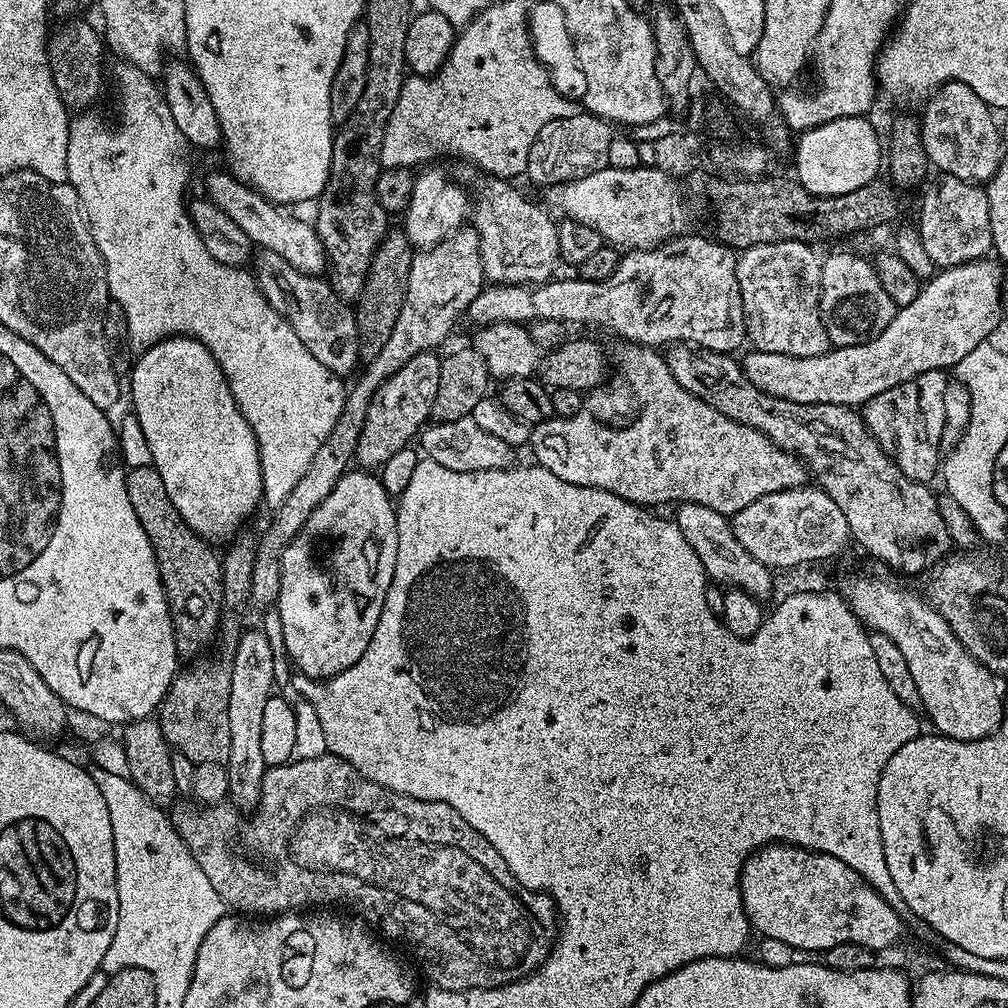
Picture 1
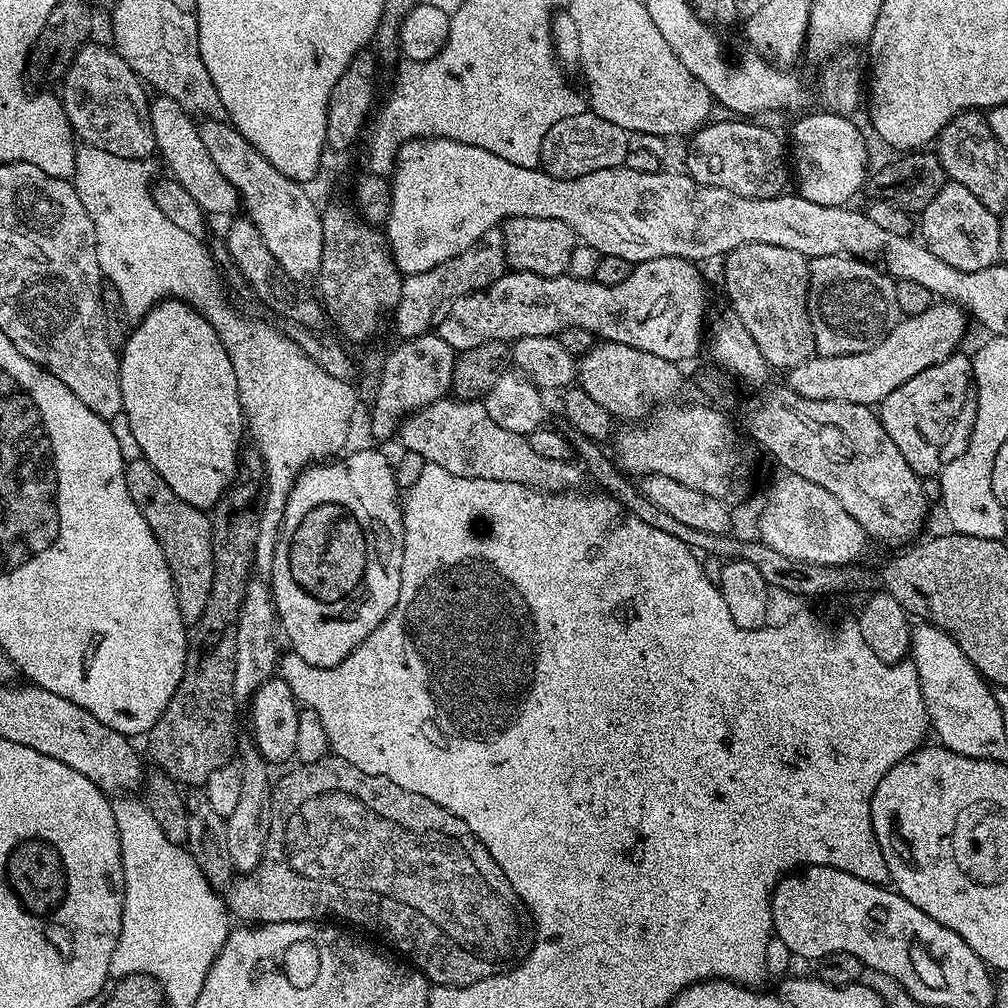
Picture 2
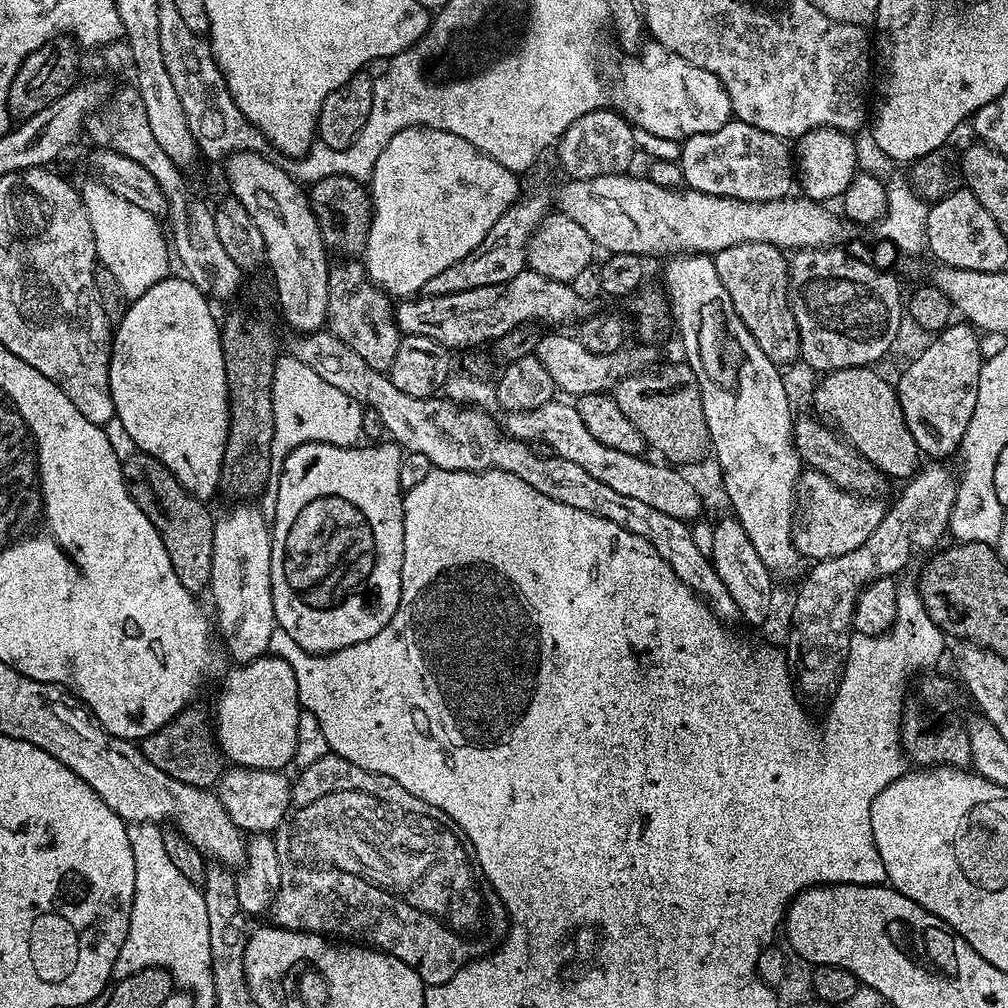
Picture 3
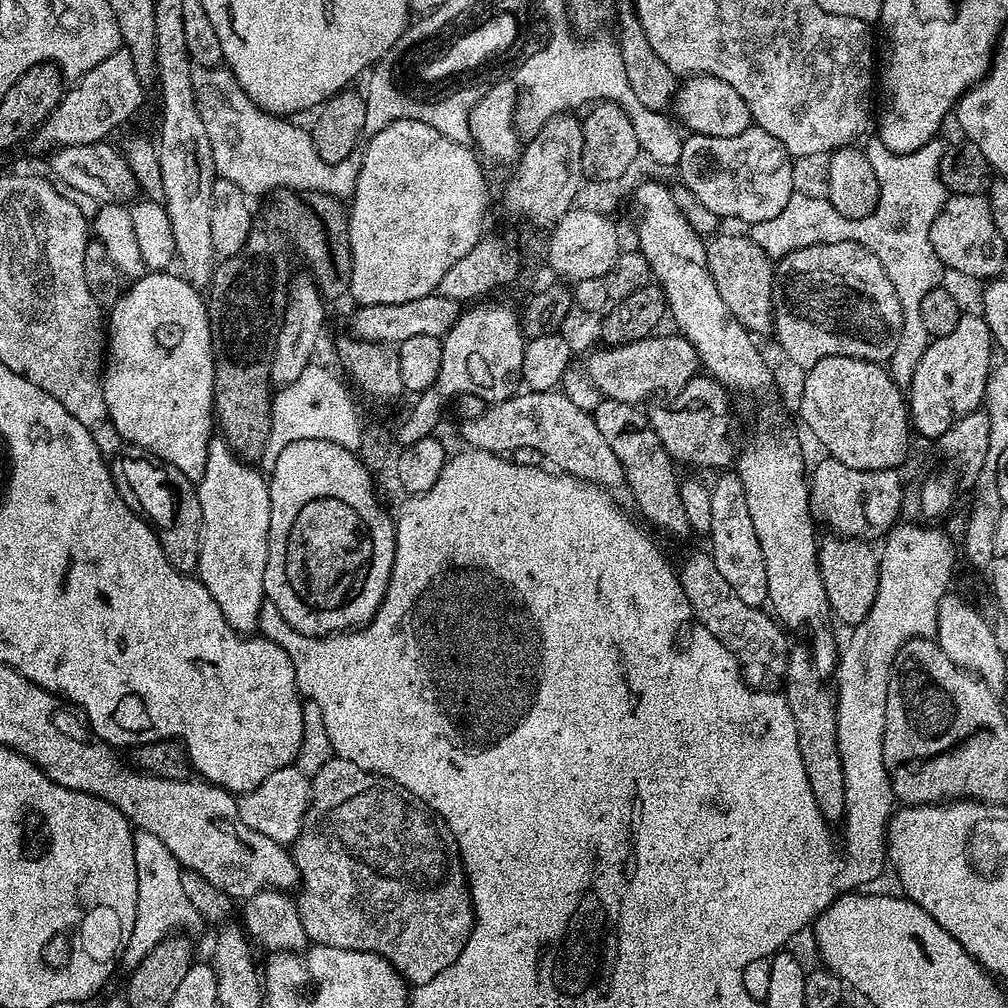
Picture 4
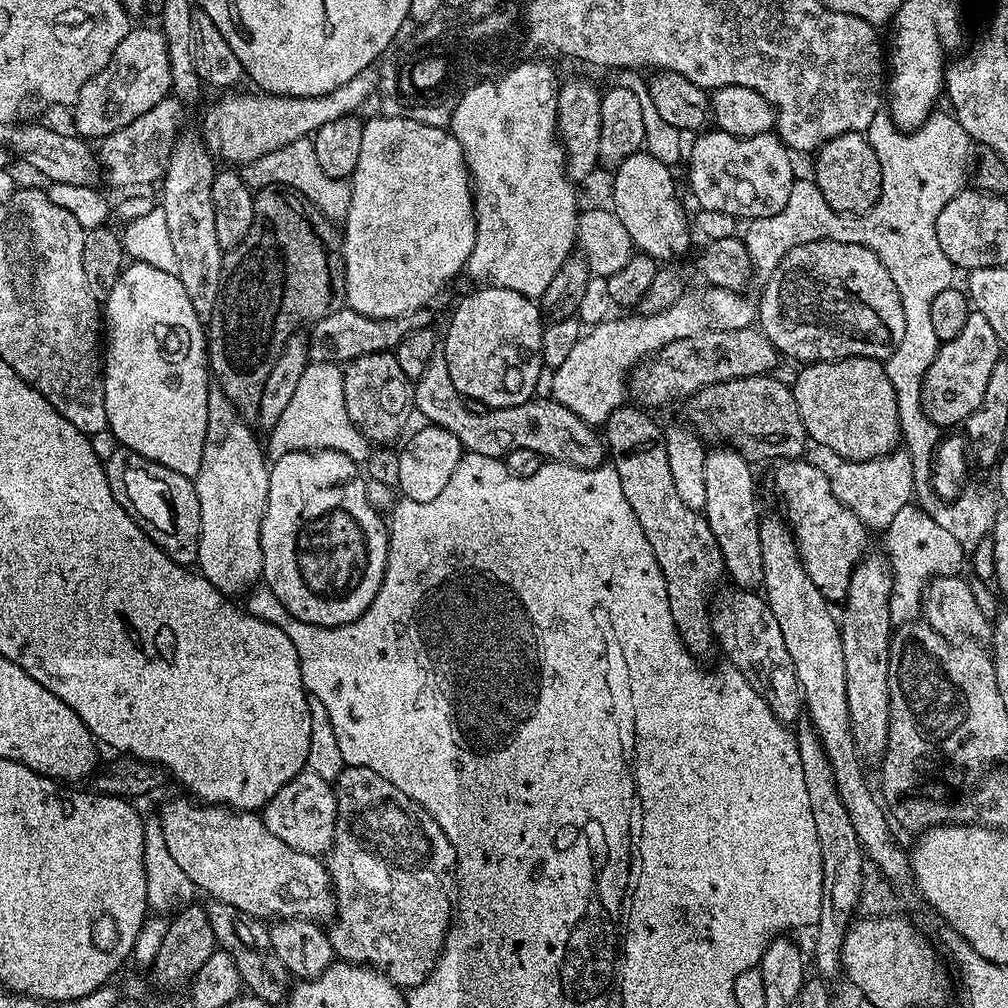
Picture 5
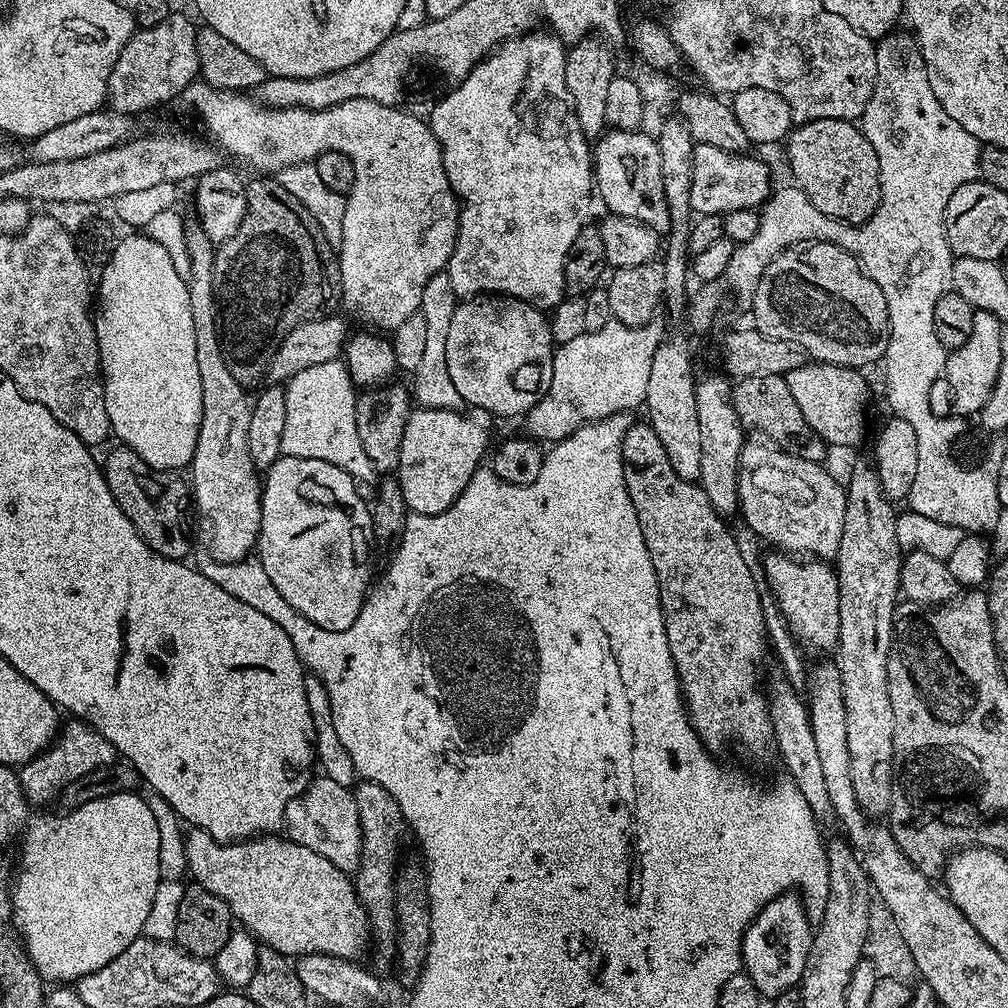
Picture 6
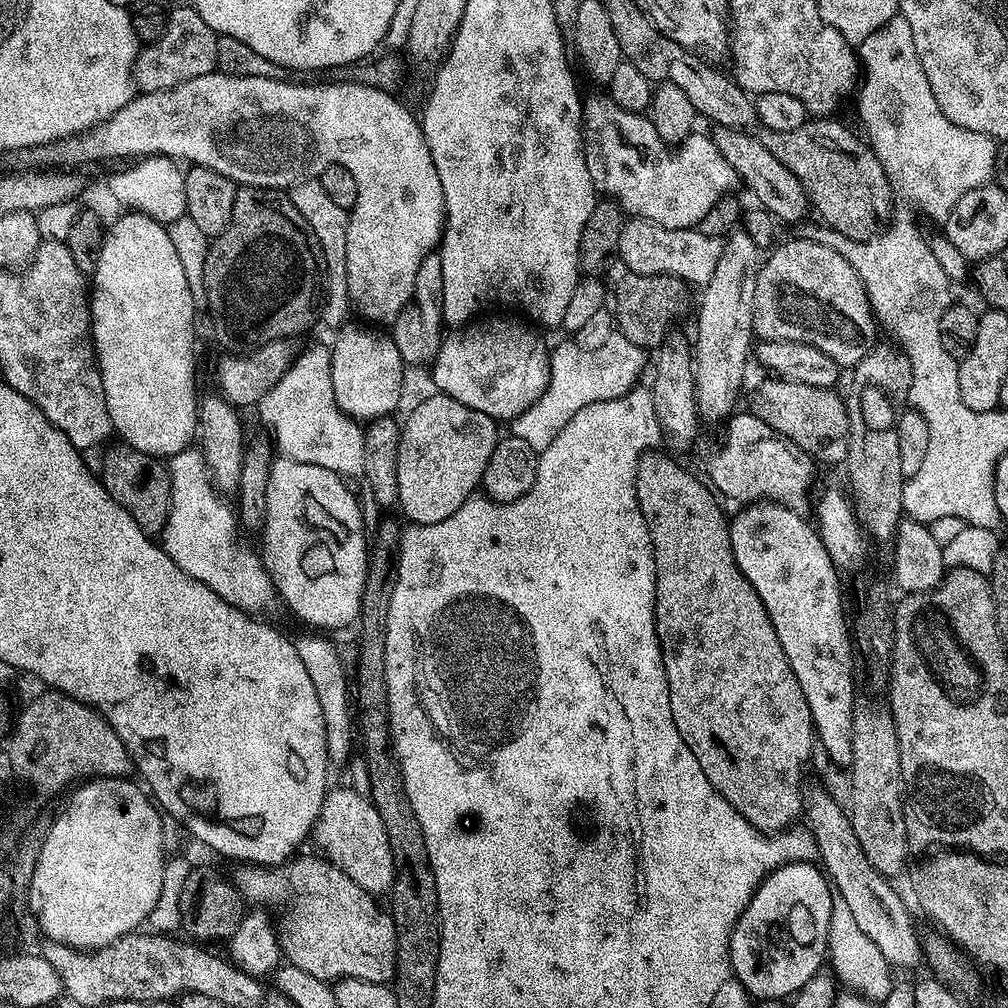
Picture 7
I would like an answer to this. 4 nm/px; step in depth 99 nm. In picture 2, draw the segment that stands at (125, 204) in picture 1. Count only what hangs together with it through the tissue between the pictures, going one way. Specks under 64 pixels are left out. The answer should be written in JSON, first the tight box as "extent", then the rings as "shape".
{"extent":[72,147,358,562],"shape":[[[81,147],[76,153],[76,165],[74,166],[74,174],[72,175],[72,184],[76,188],[78,198],[82,198],[82,206],[86,206],[86,210],[90,214],[90,218],[94,222],[94,234],[96,235],[96,249],[98,250],[98,266],[100,267],[101,277],[110,285],[113,290],[122,297],[122,306],[126,310],[129,321],[139,322],[146,313],[151,312],[154,305],[167,301],[169,298],[175,298],[177,301],[188,304],[190,307],[201,312],[203,316],[210,322],[210,326],[214,326],[214,330],[222,338],[222,346],[226,346],[226,354],[230,354],[230,362],[234,366],[234,378],[238,378],[238,394],[240,395],[240,408],[244,411],[244,419],[246,421],[247,431],[250,436],[256,439],[254,444],[255,451],[260,453],[260,457],[264,460],[264,482],[266,491],[264,494],[264,509],[262,510],[262,518],[260,519],[260,529],[258,530],[258,542],[256,543],[256,560],[262,562],[271,562],[274,558],[274,550],[276,549],[276,539],[280,536],[280,526],[284,523],[284,511],[286,510],[286,502],[290,490],[294,486],[294,482],[300,477],[300,473],[305,468],[315,465],[317,462],[327,461],[329,458],[335,457],[336,452],[340,448],[340,443],[344,440],[344,428],[348,428],[352,424],[352,411],[358,408],[356,399],[356,389],[348,380],[339,380],[334,378],[334,374],[326,374],[326,370],[322,370],[322,366],[318,366],[318,362],[314,362],[299,346],[292,341],[283,331],[279,332],[272,324],[267,324],[264,320],[251,320],[248,316],[236,312],[234,305],[228,301],[228,296],[224,293],[224,284],[220,281],[220,272],[216,269],[215,264],[204,250],[204,240],[194,234],[186,234],[186,230],[181,230],[179,226],[174,226],[174,222],[170,222],[170,218],[166,218],[166,214],[162,214],[162,210],[158,208],[152,197],[151,187],[154,183],[154,175],[152,176],[151,163],[142,160],[131,160],[130,158],[120,158],[118,154],[106,154],[106,150],[98,150],[97,148]]]}

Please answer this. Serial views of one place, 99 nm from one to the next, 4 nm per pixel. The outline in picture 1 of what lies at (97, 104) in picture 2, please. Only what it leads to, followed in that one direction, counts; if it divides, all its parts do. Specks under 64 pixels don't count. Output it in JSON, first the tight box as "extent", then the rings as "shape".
{"extent":[46,18,106,110],"shape":[[[72,18],[60,29],[49,35],[46,45],[48,61],[54,74],[54,86],[58,86],[58,94],[62,102],[72,110],[84,110],[100,96],[104,88],[104,52],[106,41],[92,24],[87,24],[84,18]]]}

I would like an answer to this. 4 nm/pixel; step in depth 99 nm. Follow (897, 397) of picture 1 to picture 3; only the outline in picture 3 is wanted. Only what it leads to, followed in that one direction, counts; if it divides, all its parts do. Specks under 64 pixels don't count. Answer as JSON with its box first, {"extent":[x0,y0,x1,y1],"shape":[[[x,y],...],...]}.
{"extent":[894,322,985,458],"shape":[[[967,322],[949,324],[944,331],[935,333],[929,339],[932,341],[909,362],[908,369],[900,376],[900,381],[895,381],[894,387],[901,402],[905,424],[925,457],[946,458],[944,456],[950,452],[955,453],[966,434],[966,426],[970,422],[970,418],[974,414],[974,406],[978,402],[978,376],[985,361],[985,357],[980,356],[979,338],[981,339],[977,329]]]}

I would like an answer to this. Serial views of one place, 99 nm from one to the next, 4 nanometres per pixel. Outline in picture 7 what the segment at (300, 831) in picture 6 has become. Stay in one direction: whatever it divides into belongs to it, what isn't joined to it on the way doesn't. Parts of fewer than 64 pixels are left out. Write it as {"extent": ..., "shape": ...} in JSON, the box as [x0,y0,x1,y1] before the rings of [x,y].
{"extent":[314,786,396,898],"shape":[[[351,786],[333,787],[324,799],[320,816],[316,819],[314,840],[320,843],[321,850],[325,852],[321,853],[332,865],[343,870],[350,878],[354,878],[354,882],[358,882],[362,890],[371,892],[377,898],[383,897],[383,892],[388,894],[393,891],[396,880],[395,854],[391,852],[391,842],[387,837],[386,826],[383,825],[378,810],[367,795],[356,793]]]}

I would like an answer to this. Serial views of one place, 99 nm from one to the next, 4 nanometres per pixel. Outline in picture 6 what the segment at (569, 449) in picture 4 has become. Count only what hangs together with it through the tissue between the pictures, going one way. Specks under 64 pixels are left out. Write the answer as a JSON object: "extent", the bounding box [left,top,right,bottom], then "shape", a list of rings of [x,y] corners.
{"extent":[410,271,465,412],"shape":[[[447,271],[434,274],[430,282],[426,282],[426,288],[422,290],[422,302],[419,312],[422,318],[426,318],[426,346],[420,359],[418,370],[411,373],[410,392],[415,403],[421,408],[433,408],[434,410],[448,410],[459,412],[465,407],[465,402],[459,396],[457,384],[452,376],[445,371],[444,355],[446,354],[446,338],[449,337],[450,321],[458,298],[454,294],[454,288],[450,286],[450,278]]]}

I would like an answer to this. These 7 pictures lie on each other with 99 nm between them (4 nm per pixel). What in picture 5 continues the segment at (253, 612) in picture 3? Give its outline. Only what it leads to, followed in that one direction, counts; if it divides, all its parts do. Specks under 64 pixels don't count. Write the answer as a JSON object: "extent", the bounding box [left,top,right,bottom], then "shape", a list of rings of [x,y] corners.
{"extent":[194,387,270,598],"shape":[[[209,387],[206,442],[200,473],[194,478],[200,503],[198,571],[228,598],[259,585],[264,574],[260,523],[268,505],[270,464],[248,424],[220,387]]]}

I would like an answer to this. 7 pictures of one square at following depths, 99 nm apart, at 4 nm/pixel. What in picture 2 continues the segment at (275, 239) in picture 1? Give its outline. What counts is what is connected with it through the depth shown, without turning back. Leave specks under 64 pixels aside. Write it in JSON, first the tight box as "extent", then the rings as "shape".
{"extent":[150,95,241,217],"shape":[[[157,95],[151,105],[150,122],[156,139],[156,152],[164,159],[165,166],[172,171],[169,172],[171,179],[177,180],[209,217],[235,217],[236,208],[238,210],[241,207],[240,196],[222,175],[222,170],[214,166],[209,152],[206,151],[206,145],[202,143],[197,121],[169,96]]]}

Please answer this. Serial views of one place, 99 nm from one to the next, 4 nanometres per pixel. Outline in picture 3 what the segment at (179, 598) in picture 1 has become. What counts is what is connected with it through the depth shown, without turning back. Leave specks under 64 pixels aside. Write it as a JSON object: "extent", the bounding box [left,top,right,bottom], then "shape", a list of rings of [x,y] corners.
{"extent":[123,451,214,594],"shape":[[[136,451],[130,459],[123,461],[124,485],[128,493],[138,502],[142,514],[154,522],[154,530],[162,538],[162,546],[166,546],[166,554],[170,554],[170,566],[174,566],[174,574],[178,574],[178,582],[186,586],[193,594],[209,587],[212,578],[212,539],[214,538],[213,513],[208,513],[209,505],[198,497],[190,495],[150,454]]]}

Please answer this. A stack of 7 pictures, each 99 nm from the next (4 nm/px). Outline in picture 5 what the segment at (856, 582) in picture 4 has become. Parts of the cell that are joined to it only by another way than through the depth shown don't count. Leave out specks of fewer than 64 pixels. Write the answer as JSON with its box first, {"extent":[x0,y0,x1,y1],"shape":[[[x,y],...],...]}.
{"extent":[776,458,866,602],"shape":[[[797,458],[777,463],[776,484],[784,495],[784,508],[789,516],[787,519],[797,519],[794,523],[794,539],[802,566],[806,574],[810,574],[810,582],[818,586],[829,602],[840,602],[847,597],[852,571],[865,551],[866,529],[856,515],[844,508],[838,498],[834,498],[834,490],[828,481],[829,473],[806,461]]]}

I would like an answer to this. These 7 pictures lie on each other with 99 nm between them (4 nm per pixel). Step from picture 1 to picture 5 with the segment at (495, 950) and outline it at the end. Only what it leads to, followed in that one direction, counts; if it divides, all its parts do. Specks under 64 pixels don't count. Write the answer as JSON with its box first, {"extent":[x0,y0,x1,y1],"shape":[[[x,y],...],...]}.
{"extent":[326,766,458,990],"shape":[[[346,766],[334,781],[334,791],[336,838],[326,856],[332,891],[336,893],[333,928],[327,929],[330,946],[341,961],[371,966],[401,990],[417,988],[434,970],[444,949],[444,940],[450,935],[458,849],[422,805],[402,794],[386,778],[374,774],[374,770]]]}

